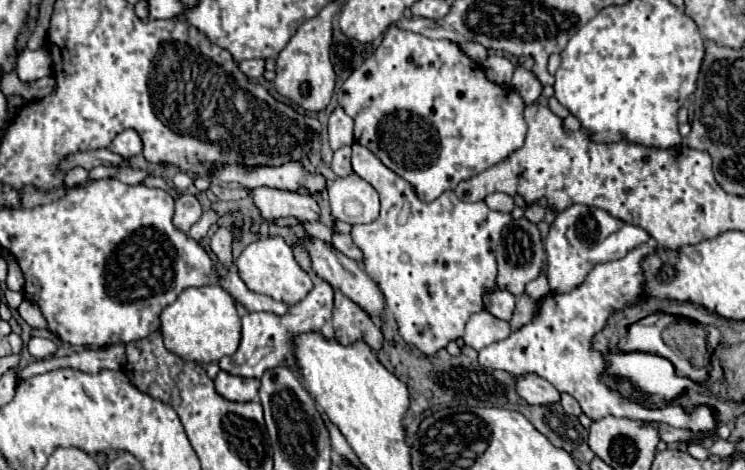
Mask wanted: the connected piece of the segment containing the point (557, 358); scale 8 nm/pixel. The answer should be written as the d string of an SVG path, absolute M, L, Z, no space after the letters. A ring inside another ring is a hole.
M642 244L630 250L620 260L596 264L586 276L586 280L580 286L576 286L572 292L566 294L548 292L540 300L538 314L534 316L532 322L514 330L508 338L498 340L480 350L480 364L486 368L504 370L508 374L534 372L546 378L558 392L566 392L574 396L590 420L600 420L610 414L616 418L630 418L630 420L644 420L644 422L658 420L674 428L686 428L692 432L716 428L714 412L708 406L698 406L692 414L684 412L680 406L674 404L668 404L666 410L646 410L640 404L640 400L644 400L642 394L634 392L634 396L622 398L616 390L610 390L600 380L600 372L604 370L604 360L600 352L594 352L590 348L590 340L594 334L598 334L604 328L612 312L626 308L628 304L634 304L636 300L644 298L642 294L644 276L640 276L640 260L648 252L654 252L654 248Z

